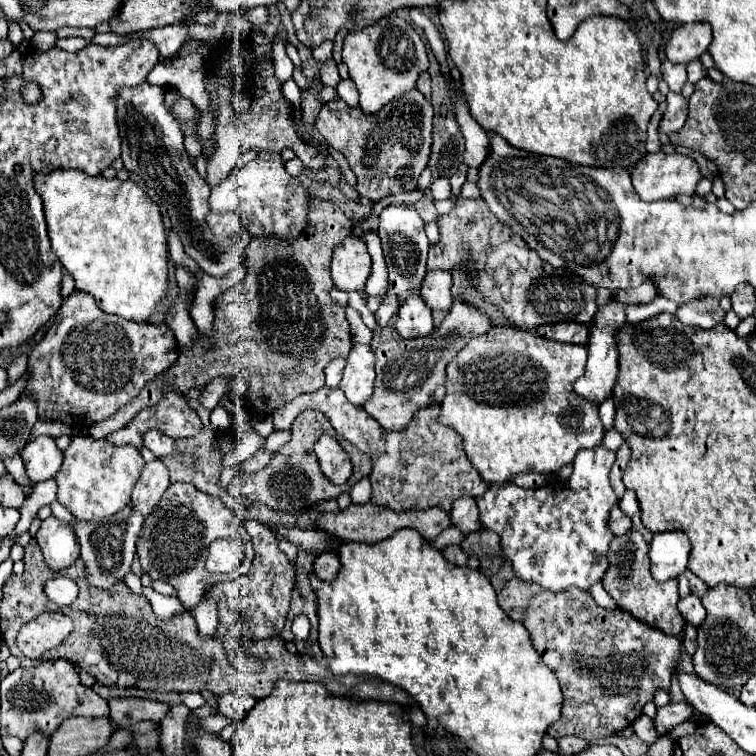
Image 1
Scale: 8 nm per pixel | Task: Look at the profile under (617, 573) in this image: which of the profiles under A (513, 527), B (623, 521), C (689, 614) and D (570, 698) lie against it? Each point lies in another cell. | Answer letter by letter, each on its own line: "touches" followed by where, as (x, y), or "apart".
A: touches (607, 559)
B: touches (623, 533)
C: touches (679, 611)
D: touches (647, 623)

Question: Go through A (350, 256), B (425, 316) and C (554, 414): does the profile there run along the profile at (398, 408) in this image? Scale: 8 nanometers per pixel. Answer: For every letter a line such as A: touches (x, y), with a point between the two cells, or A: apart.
A: apart
B: touches (416, 337)
C: touches (454, 358)

